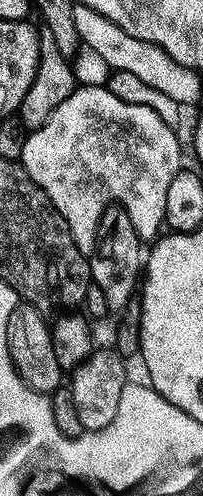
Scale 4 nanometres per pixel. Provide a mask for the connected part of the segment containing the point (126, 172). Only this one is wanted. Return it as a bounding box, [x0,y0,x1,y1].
[20,85,184,257]

